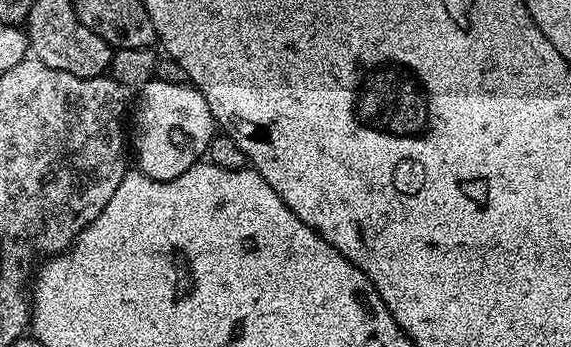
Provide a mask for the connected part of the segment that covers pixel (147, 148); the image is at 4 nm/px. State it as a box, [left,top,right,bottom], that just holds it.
[132,78,216,180]

